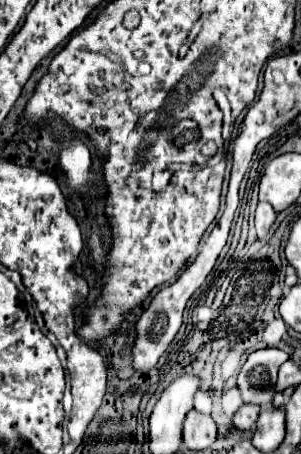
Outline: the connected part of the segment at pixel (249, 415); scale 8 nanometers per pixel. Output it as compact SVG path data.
M244 404L244 406L234 414L234 420L232 420L234 428L236 428L236 430L246 430L246 432L252 430L254 424L256 424L258 412L260 412L260 408L256 408L256 406L252 406L252 404Z

